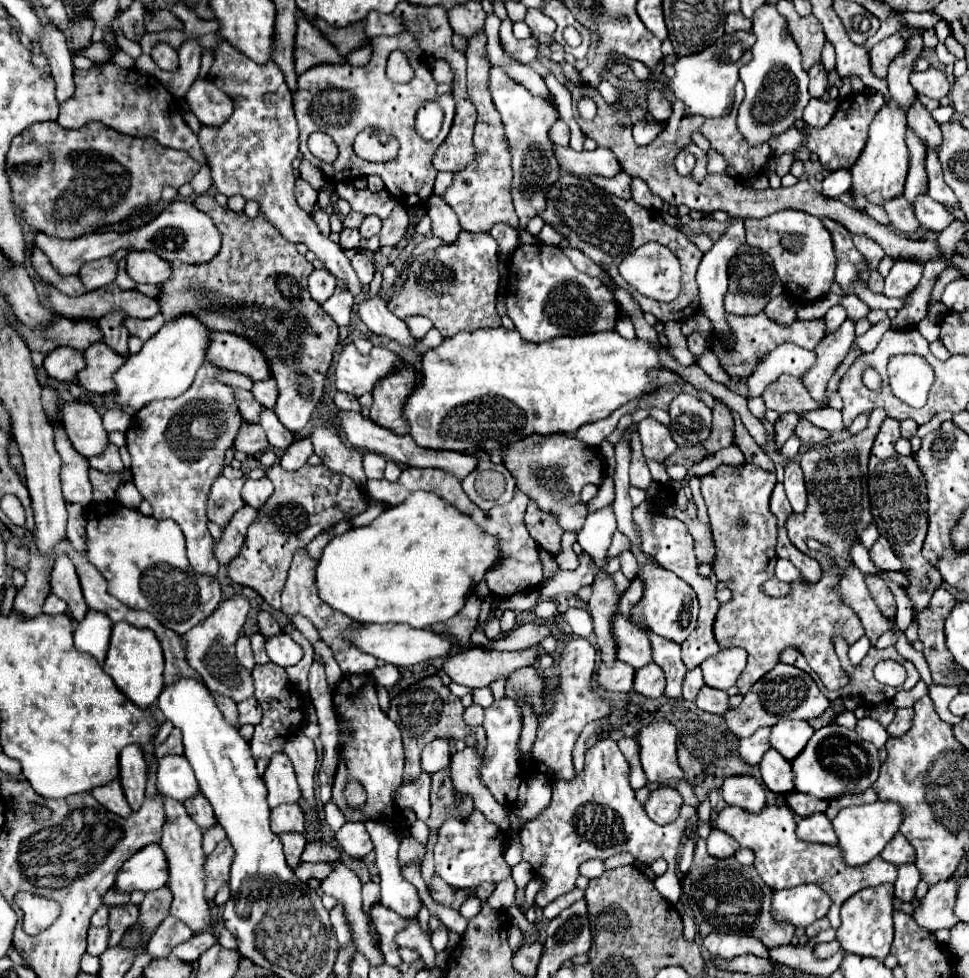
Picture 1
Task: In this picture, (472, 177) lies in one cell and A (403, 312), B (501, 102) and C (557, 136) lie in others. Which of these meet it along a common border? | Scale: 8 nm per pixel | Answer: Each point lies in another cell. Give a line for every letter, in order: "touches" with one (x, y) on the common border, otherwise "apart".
A: touches (474, 231)
B: touches (506, 146)
C: apart

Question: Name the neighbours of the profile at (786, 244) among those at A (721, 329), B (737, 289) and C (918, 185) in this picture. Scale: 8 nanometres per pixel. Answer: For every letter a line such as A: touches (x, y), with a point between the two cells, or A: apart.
A: touches (744, 230)
B: touches (770, 260)
C: apart

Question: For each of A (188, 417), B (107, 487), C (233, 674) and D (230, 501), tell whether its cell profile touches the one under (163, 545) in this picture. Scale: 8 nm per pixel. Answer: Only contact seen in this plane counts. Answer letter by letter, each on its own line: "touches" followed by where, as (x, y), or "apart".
A: touches (184, 544)
B: touches (104, 501)
C: touches (203, 620)
D: apart

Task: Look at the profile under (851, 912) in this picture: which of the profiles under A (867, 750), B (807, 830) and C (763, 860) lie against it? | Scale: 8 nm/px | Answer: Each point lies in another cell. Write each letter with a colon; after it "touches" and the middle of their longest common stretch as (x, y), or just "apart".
A: apart
B: apart
C: touches (855, 893)

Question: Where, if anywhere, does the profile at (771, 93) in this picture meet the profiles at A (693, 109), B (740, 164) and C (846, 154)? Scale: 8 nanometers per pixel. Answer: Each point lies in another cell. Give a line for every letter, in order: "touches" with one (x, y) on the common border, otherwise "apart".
A: touches (751, 54)
B: touches (746, 139)
C: touches (781, 134)

